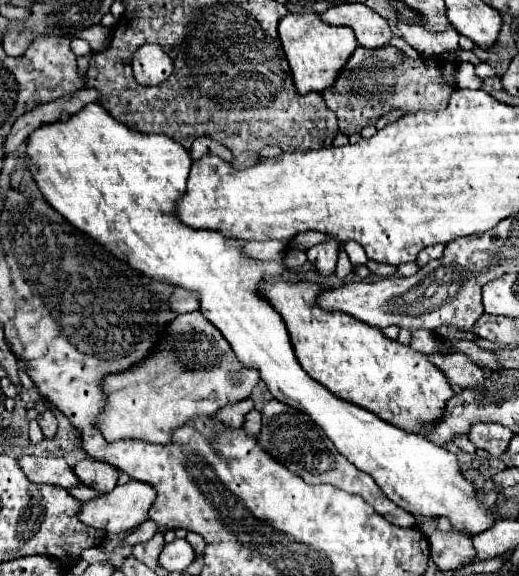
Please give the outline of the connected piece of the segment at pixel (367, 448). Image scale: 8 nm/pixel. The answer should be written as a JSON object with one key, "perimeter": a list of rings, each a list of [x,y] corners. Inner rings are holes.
{"perimeter":[[[88,103],[82,107],[74,117],[48,123],[48,127],[38,127],[28,137],[26,147],[26,167],[32,173],[40,193],[44,199],[64,215],[76,229],[88,233],[100,245],[108,247],[112,255],[134,267],[136,271],[152,277],[168,281],[176,287],[184,287],[190,291],[200,293],[200,313],[222,331],[226,341],[232,345],[236,357],[244,367],[254,367],[260,371],[262,381],[268,385],[274,399],[300,409],[302,413],[310,415],[324,433],[332,439],[336,449],[350,459],[360,471],[368,473],[376,485],[392,499],[398,507],[412,513],[418,519],[432,519],[432,517],[448,517],[452,529],[474,537],[478,533],[488,531],[494,527],[496,517],[492,515],[490,507],[478,501],[478,489],[468,481],[460,467],[458,459],[452,451],[430,443],[424,435],[402,431],[390,423],[384,423],[376,415],[366,409],[360,409],[348,401],[338,399],[328,389],[324,389],[318,381],[306,375],[300,367],[286,325],[278,311],[260,295],[260,287],[264,281],[274,281],[284,273],[282,261],[254,261],[242,257],[244,241],[226,239],[218,231],[194,231],[178,221],[172,213],[176,211],[176,201],[186,193],[186,179],[190,173],[192,159],[188,151],[166,135],[146,135],[140,131],[132,131],[130,127],[118,123],[108,115],[108,111],[98,103]]]}

